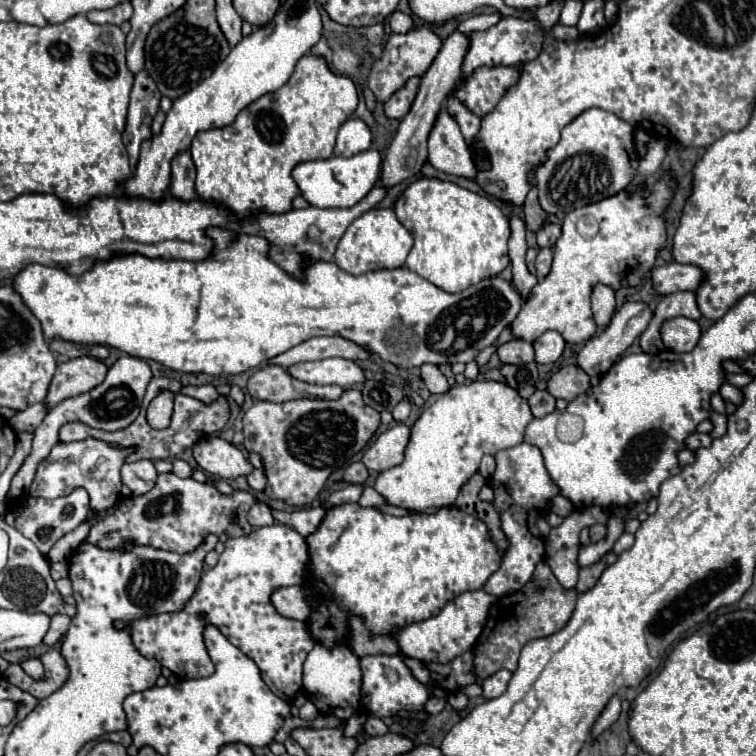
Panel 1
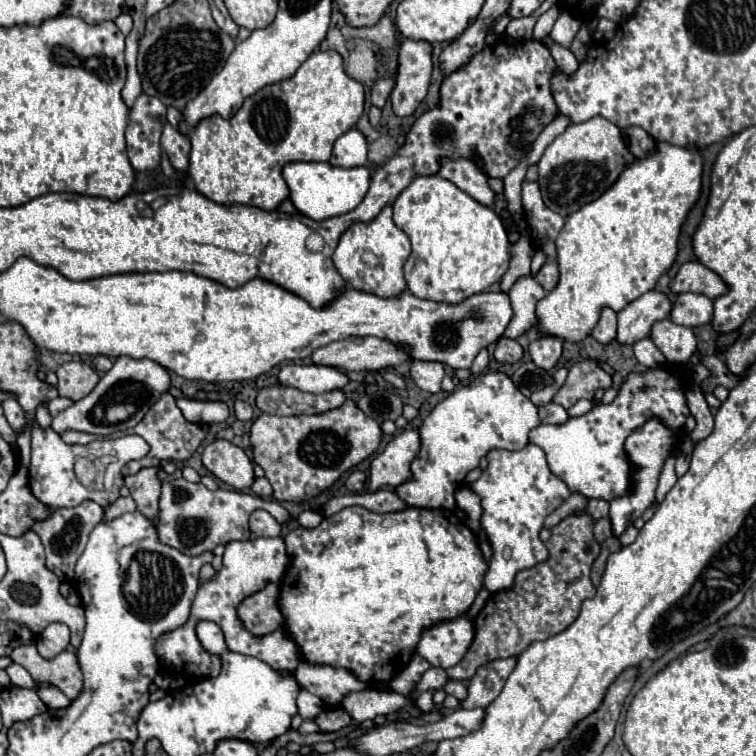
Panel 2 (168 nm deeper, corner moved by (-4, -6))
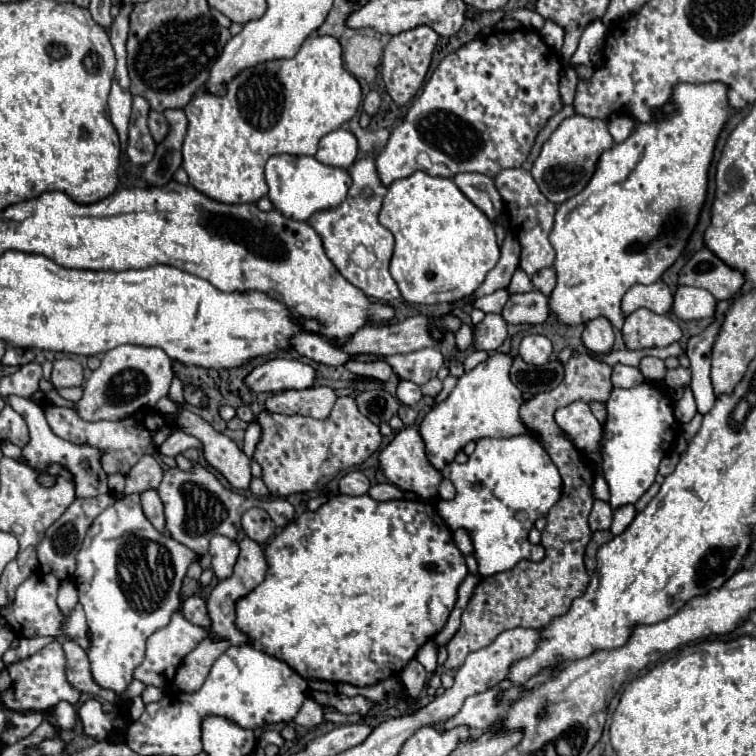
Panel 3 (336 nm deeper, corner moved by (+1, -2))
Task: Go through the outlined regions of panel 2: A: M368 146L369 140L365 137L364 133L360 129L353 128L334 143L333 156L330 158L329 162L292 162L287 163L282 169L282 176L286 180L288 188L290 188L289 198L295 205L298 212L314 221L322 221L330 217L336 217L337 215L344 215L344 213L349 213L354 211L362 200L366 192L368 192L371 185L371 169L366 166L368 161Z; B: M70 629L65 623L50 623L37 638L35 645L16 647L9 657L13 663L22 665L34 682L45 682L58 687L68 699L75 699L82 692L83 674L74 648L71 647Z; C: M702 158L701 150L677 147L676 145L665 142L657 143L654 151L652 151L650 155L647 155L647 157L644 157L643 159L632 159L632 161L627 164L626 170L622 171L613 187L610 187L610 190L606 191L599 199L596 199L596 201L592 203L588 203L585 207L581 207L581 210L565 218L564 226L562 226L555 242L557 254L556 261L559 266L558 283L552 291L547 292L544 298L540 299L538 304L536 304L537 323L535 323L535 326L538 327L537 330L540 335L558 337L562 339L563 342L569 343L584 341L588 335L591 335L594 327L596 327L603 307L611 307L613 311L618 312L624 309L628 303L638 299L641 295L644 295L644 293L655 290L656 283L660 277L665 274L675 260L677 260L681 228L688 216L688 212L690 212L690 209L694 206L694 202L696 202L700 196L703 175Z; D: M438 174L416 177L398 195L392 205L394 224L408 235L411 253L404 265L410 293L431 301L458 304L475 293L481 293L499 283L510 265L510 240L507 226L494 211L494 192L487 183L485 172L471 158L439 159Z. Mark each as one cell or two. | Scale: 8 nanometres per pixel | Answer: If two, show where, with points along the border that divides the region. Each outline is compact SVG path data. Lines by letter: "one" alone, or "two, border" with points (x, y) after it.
A: two, border (328, 162), (344, 167), (365, 166)
B: two, border (35, 645), (37, 652), (44, 658), (51, 658), (67, 647), (70, 647)
C: one
D: two, border (436, 174), (450, 180), (479, 202), (492, 206)

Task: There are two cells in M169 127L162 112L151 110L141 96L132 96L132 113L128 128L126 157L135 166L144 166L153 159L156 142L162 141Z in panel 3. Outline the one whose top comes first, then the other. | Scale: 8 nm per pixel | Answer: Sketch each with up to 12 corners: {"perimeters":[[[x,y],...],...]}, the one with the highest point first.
{"perimeters":[[[132,96],[126,157],[135,166],[153,159],[149,102]],[[150,110],[148,126],[155,142],[169,127],[162,112]]]}

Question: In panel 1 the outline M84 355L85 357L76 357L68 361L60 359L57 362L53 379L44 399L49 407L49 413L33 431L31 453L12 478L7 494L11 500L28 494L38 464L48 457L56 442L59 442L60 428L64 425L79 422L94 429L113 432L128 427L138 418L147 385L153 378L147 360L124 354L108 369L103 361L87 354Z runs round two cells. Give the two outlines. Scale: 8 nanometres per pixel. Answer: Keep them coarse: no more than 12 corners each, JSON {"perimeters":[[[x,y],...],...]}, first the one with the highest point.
{"perimeters":[[[87,354],[57,362],[49,410],[104,381],[108,367]],[[124,354],[100,385],[49,410],[7,496],[28,494],[60,428],[79,422],[113,432],[140,414],[153,378]]]}

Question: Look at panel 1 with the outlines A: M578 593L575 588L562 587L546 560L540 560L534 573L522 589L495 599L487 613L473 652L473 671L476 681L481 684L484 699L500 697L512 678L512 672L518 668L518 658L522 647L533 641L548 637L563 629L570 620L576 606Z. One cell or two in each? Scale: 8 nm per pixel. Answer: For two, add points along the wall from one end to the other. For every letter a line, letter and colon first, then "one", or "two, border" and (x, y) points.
A: two, border (511, 672), (507, 668), (500, 668), (479, 682)

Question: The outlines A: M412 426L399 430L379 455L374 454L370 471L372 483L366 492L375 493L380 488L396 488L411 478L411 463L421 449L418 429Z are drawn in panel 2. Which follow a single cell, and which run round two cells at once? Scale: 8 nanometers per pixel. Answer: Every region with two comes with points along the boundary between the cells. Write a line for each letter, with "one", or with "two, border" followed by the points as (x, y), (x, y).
A: one

